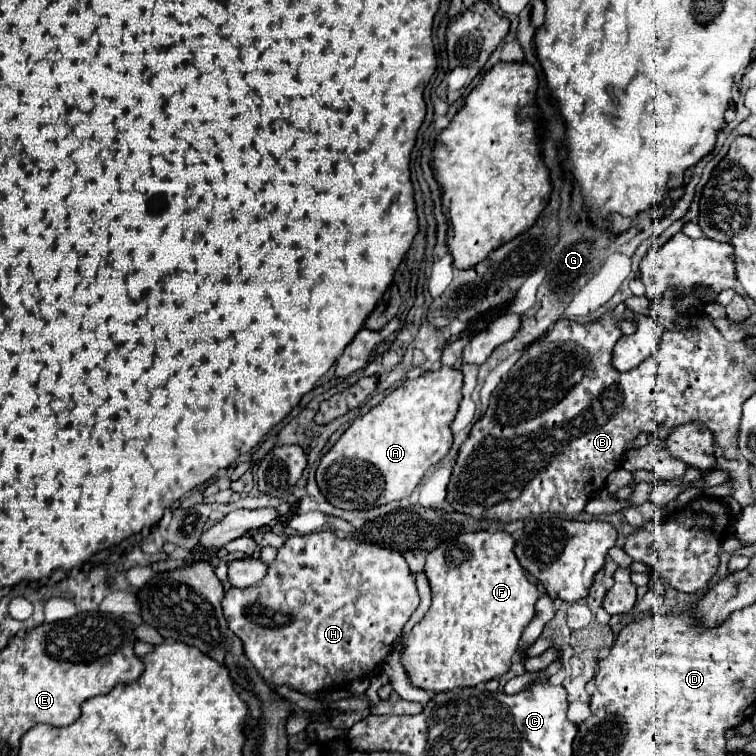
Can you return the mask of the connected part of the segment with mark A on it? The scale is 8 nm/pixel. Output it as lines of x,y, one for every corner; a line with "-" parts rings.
442,366
436,372
426,372
416,380
404,380
378,406
356,418
350,428
324,454
316,468
316,482
324,498
342,510
368,510
394,500
404,500
418,486
422,476
436,466
452,446
450,422
454,420
462,400
462,372

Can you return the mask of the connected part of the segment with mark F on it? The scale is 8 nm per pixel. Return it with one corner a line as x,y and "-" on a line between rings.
472,532
460,534
454,542
434,548
426,556
424,572
432,588
432,604
424,618
412,628
410,638
402,634
400,662
410,676
410,684
430,692
448,692
454,688
476,686
498,678
510,670
512,656
518,650
522,630
534,618
534,604
538,600
538,588
532,584
518,564
514,552
514,538
508,532

